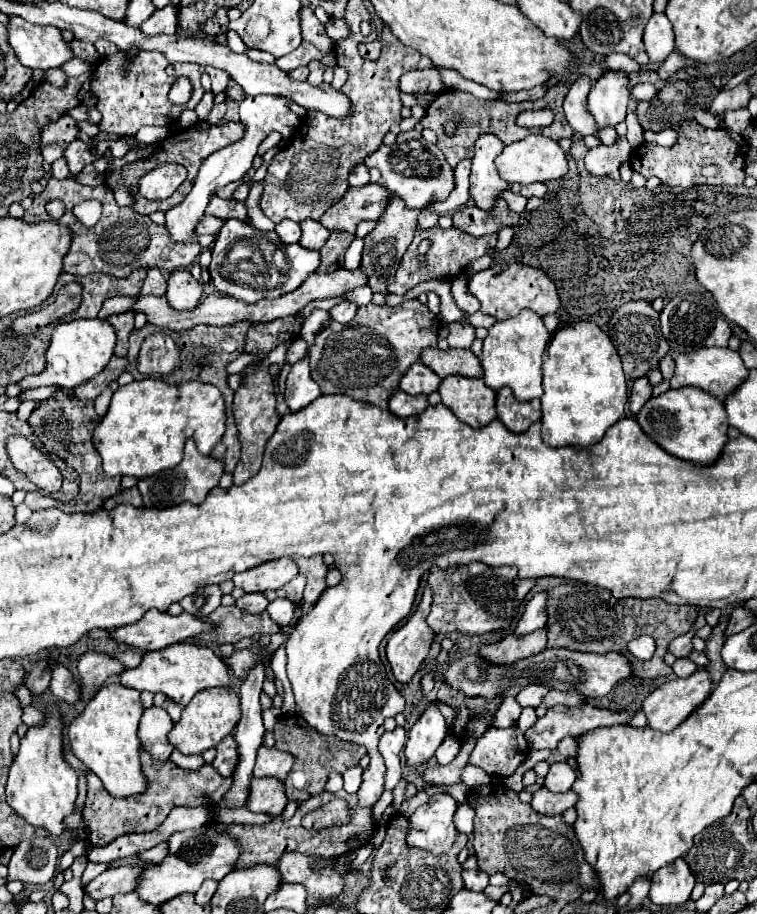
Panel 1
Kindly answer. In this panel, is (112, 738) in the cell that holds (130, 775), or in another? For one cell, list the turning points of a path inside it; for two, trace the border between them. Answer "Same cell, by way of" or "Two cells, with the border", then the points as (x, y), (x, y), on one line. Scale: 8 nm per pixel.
Same cell, by way of (118, 756)

